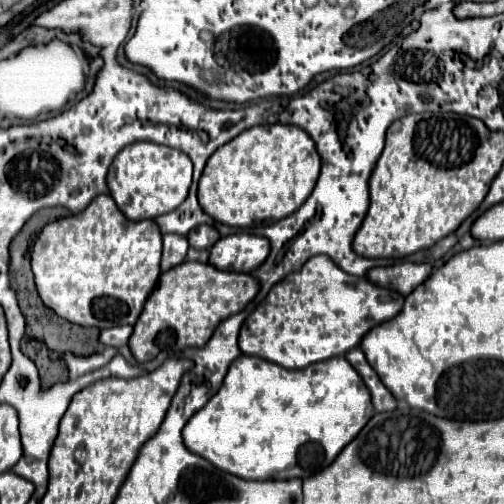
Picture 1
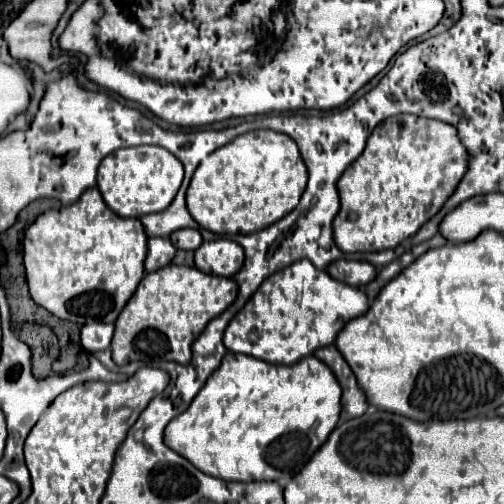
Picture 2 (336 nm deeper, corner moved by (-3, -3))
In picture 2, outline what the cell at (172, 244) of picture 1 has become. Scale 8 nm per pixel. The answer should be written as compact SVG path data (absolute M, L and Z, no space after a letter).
M148 238L148 254L144 268L146 272L156 272L158 268L172 262L176 248L170 244L170 238Z

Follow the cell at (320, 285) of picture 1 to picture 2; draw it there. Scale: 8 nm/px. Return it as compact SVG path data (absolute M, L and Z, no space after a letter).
M300 260L268 276L244 308L228 322L224 346L230 352L254 356L270 364L294 364L314 350L332 344L344 324L368 310L362 290L342 284L324 270L316 270L310 260Z

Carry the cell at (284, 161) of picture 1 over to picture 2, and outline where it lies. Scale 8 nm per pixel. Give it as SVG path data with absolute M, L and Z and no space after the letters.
M254 130L202 160L186 190L186 206L190 216L214 234L252 234L292 212L306 180L308 172L294 140L274 130Z

